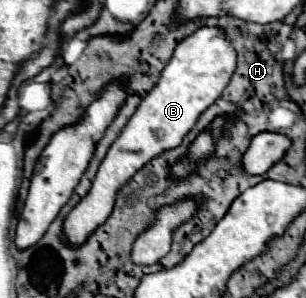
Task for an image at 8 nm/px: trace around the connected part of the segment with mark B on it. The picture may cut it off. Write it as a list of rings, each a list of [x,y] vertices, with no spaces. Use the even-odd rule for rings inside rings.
[[[203,26],[195,34],[187,36],[177,48],[169,64],[163,68],[155,88],[141,100],[135,114],[129,118],[127,126],[121,130],[117,140],[111,144],[99,172],[93,180],[91,190],[81,198],[81,202],[63,220],[63,244],[79,248],[87,242],[87,236],[95,232],[111,216],[117,192],[155,156],[165,150],[177,148],[185,134],[195,126],[197,118],[223,94],[225,86],[235,72],[237,54],[231,42],[225,38],[221,28]]]

